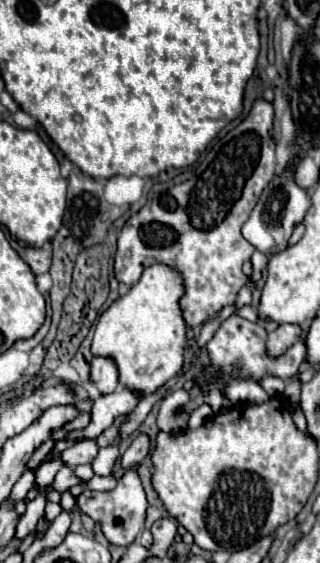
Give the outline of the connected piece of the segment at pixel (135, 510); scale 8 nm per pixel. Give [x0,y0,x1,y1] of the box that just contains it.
[77,471,147,545]

